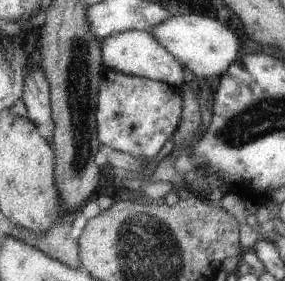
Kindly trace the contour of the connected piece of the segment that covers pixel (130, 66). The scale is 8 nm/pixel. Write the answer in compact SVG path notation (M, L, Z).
M123 30L113 32L110 37L103 38L100 42L102 44L102 66L107 66L107 68L117 70L117 72L123 72L123 74L160 81L173 87L183 84L183 80L185 80L183 68L179 66L178 60L173 58L159 44L159 40L155 40L147 31Z

